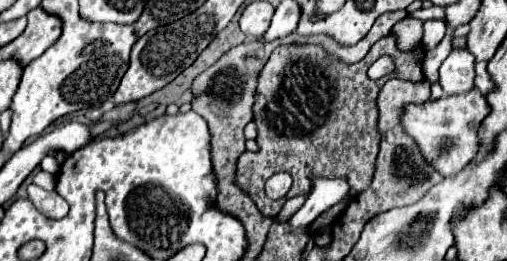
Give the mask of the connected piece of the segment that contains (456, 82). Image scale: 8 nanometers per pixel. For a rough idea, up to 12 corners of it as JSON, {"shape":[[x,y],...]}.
{"shape":[[453,47],[439,69],[447,95],[473,89],[475,57]]}

